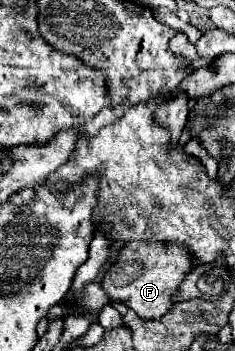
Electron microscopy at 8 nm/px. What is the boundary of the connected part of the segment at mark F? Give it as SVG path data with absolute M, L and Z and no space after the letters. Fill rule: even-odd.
M130 242L124 244L114 264L104 274L100 286L110 302L122 302L144 320L162 318L172 304L174 292L180 288L186 274L194 266L190 252L180 244L158 244L158 242Z

